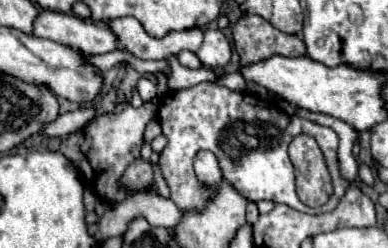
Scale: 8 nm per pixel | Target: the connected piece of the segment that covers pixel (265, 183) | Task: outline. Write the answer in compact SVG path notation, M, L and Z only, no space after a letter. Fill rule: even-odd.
M201 82L191 88L169 92L159 104L157 120L161 124L163 136L167 138L167 146L159 154L159 168L171 190L171 200L181 210L199 210L207 204L207 198L211 198L211 190L207 190L207 186L203 186L195 178L193 158L199 150L215 152L223 170L223 178L231 182L239 190L239 194L243 194L251 202L271 200L287 204L299 212L323 214L331 212L337 206L339 198L349 186L349 182L343 182L343 176L339 174L339 162L335 162L339 144L337 134L327 126L289 116L273 102L259 96L233 92L227 86L215 82ZM299 134L307 134L317 140L333 180L333 194L329 202L319 208L305 206L295 192L293 164L287 156L287 146Z

